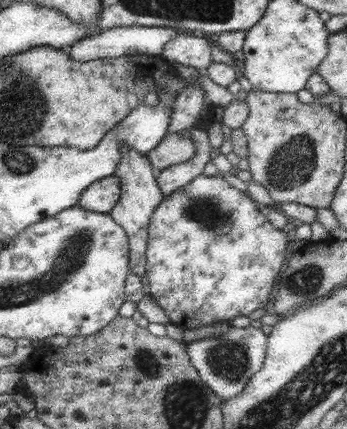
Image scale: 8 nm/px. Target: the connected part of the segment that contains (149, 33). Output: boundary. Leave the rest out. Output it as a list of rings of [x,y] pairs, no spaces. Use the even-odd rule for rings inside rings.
[[[119,26],[93,33],[64,51],[79,62],[97,60],[98,58],[119,58],[125,55],[161,55],[167,43],[171,42],[171,37],[175,37],[179,30],[167,27],[150,27],[150,26]]]

